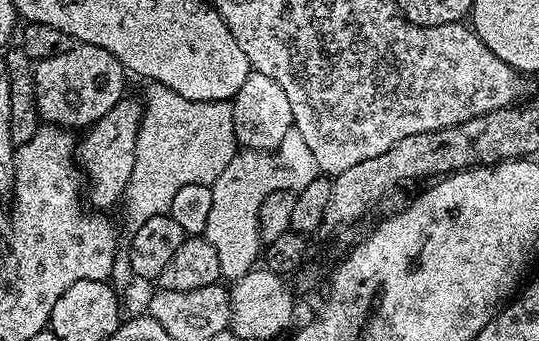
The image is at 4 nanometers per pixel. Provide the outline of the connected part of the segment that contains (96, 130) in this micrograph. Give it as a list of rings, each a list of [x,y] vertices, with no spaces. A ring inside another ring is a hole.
[[[131,95],[125,96],[117,105],[110,107],[102,119],[90,126],[81,143],[79,140],[78,165],[86,178],[86,197],[97,205],[97,210],[108,211],[106,209],[124,196],[126,183],[130,183],[130,171],[134,171],[134,151],[142,118],[143,104]]]

